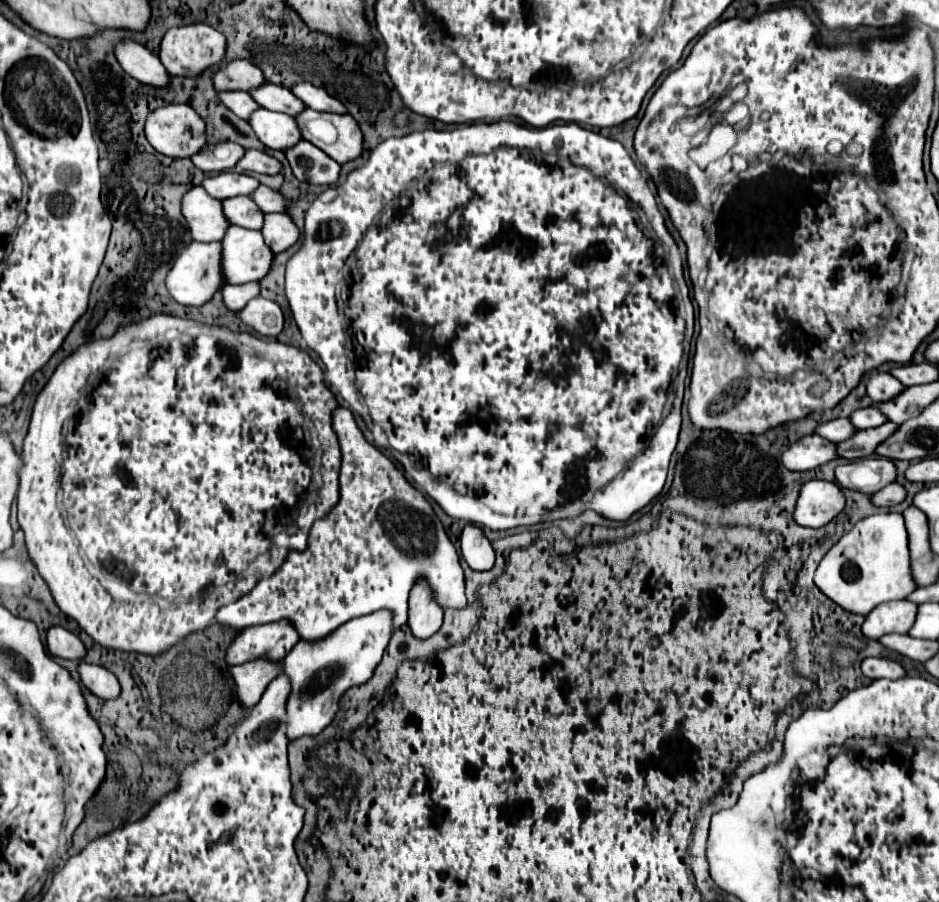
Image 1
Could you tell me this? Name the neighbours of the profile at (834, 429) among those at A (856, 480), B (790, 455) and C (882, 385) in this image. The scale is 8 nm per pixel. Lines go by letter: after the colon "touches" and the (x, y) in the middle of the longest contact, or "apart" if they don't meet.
A: apart
B: touches (824, 437)
C: apart

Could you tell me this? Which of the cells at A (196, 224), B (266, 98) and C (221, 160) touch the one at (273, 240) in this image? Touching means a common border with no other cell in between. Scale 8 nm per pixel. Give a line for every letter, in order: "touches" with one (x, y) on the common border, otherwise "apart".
A: apart
B: apart
C: apart

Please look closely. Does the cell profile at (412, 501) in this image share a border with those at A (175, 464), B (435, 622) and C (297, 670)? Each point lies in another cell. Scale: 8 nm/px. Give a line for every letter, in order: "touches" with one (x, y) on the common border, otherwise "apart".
A: touches (328, 509)
B: touches (431, 593)
C: touches (365, 614)

